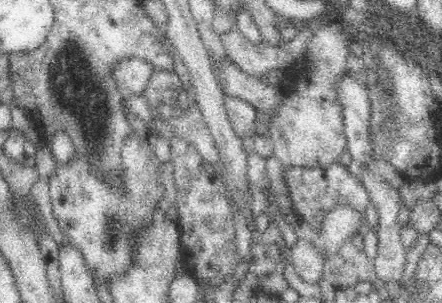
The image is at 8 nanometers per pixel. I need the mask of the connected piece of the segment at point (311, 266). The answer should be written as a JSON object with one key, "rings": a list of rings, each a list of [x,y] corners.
{"rings":[[[298,239],[297,245],[291,249],[292,264],[296,276],[304,284],[319,285],[323,278],[324,260],[307,241]]]}

